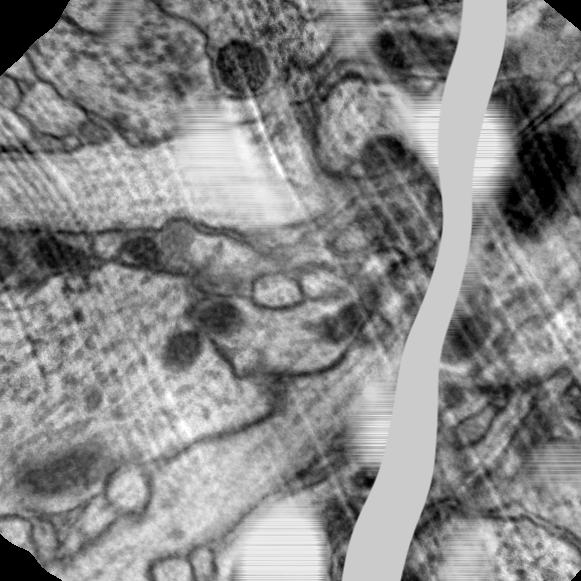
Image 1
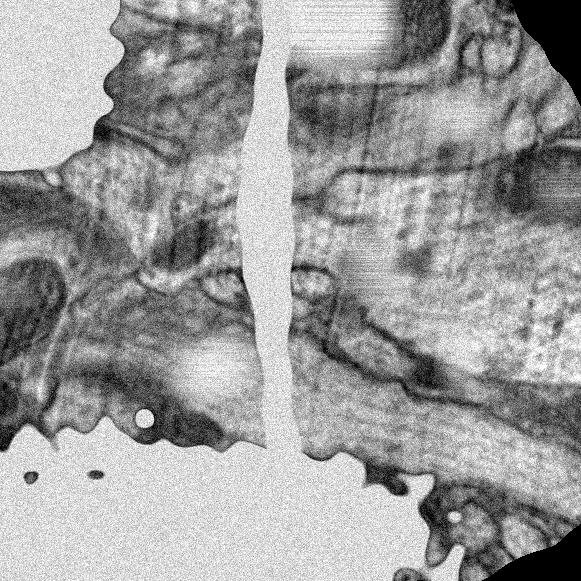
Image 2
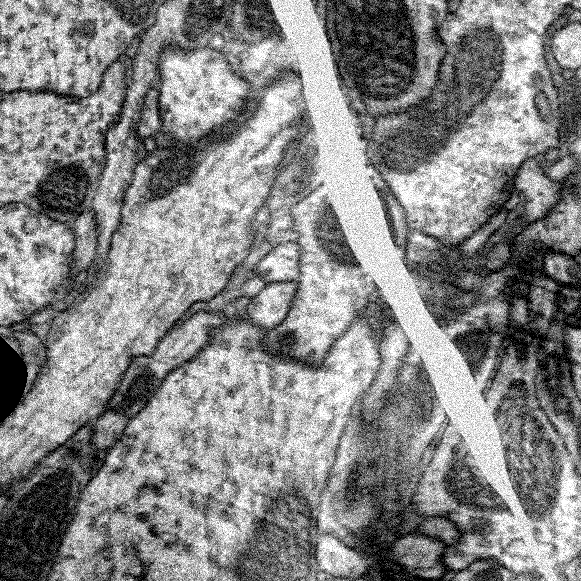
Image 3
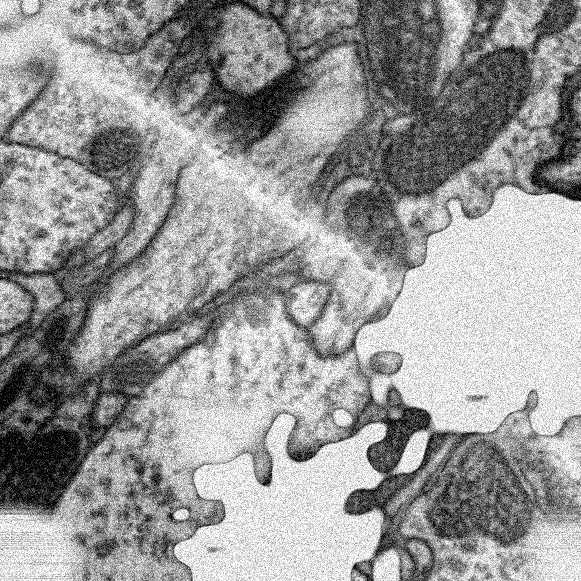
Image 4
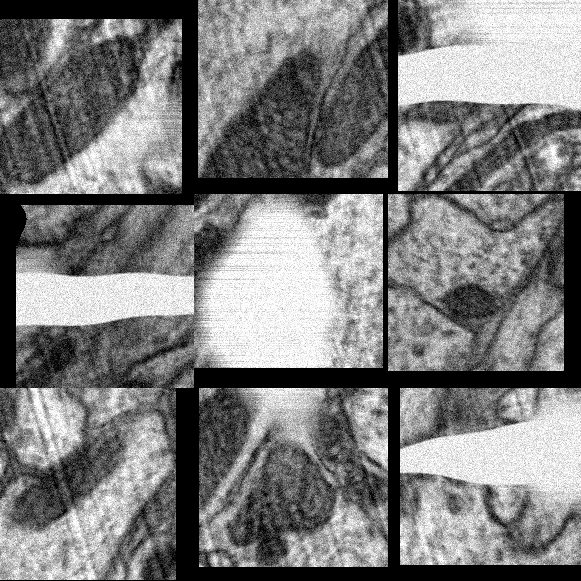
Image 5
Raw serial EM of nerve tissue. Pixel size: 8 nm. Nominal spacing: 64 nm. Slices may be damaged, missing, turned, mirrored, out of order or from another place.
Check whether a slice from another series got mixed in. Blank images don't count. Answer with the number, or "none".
none

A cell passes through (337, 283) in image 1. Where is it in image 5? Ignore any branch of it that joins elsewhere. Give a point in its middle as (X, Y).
(518, 406)

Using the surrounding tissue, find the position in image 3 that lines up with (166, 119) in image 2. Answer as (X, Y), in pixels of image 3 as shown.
(501, 251)

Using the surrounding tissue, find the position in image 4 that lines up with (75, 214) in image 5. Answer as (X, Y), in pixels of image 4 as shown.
(67, 245)

